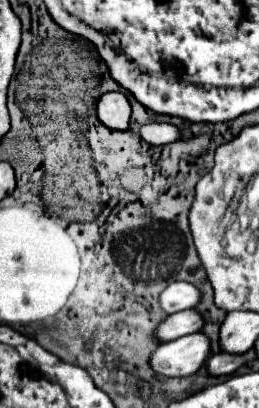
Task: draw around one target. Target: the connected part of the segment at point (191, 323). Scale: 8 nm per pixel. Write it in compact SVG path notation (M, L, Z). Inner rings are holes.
M183 310L167 316L159 328L155 328L157 342L171 342L175 338L199 332L203 328L203 318L195 310Z

